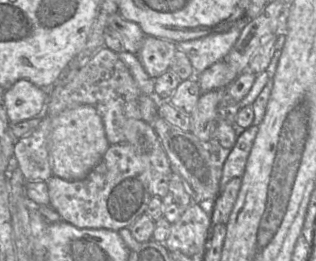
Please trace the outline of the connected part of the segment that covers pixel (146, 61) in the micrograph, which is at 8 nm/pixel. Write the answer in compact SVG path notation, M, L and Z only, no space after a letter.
M145 36L137 57L147 74L151 78L156 79L170 70L175 51L175 42L154 36Z

